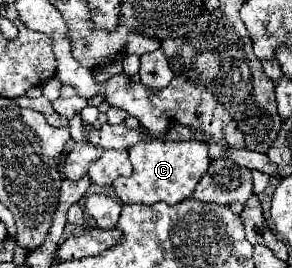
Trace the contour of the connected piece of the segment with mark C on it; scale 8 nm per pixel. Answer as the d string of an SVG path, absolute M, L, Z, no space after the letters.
M141 141L129 149L129 159L133 165L131 177L119 177L113 183L113 189L121 203L133 205L155 205L159 201L177 205L183 199L189 199L195 191L197 181L205 175L209 167L207 143L201 141Z

